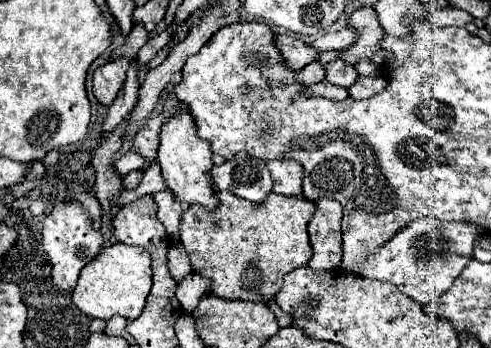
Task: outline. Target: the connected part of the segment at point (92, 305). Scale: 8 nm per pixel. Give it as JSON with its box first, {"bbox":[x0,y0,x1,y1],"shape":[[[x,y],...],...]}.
{"bbox":[71,243,151,319],"shape":[[[113,243],[109,247],[103,247],[101,253],[81,269],[71,299],[87,317],[111,319],[113,315],[121,315],[125,319],[135,319],[137,315],[141,315],[149,291],[151,291],[149,253],[143,247]]]}

